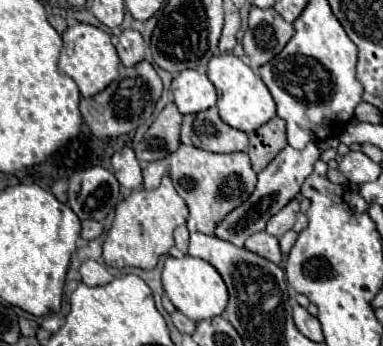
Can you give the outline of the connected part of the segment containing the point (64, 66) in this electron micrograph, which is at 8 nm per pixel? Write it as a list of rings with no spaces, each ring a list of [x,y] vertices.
[[[76,23],[62,33],[62,39],[64,39],[64,47],[60,53],[58,71],[76,81],[82,97],[92,97],[92,95],[100,93],[106,85],[110,85],[118,77],[120,59],[112,45],[112,37],[106,31],[102,31],[94,25]]]

